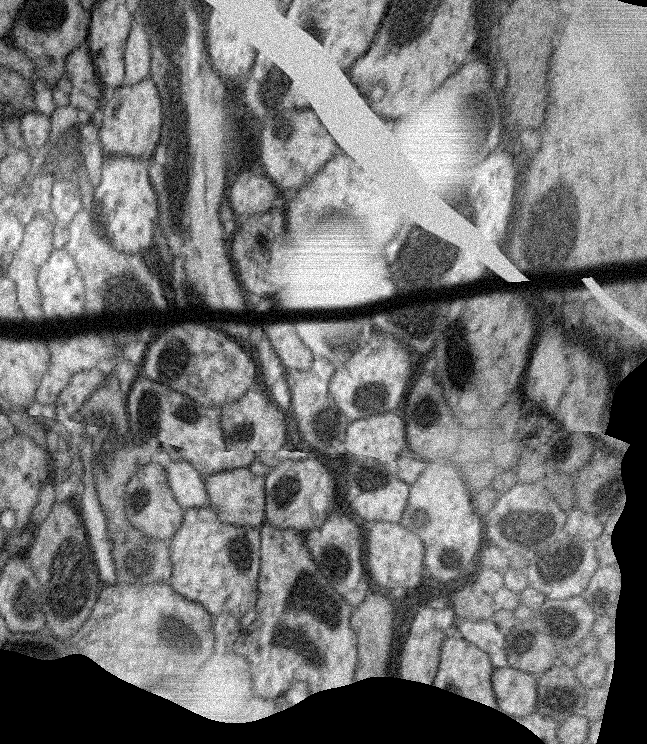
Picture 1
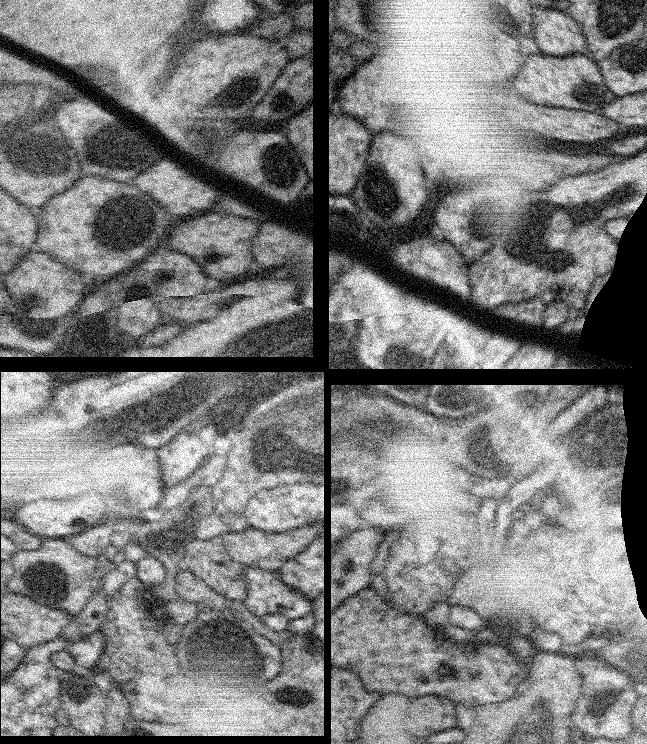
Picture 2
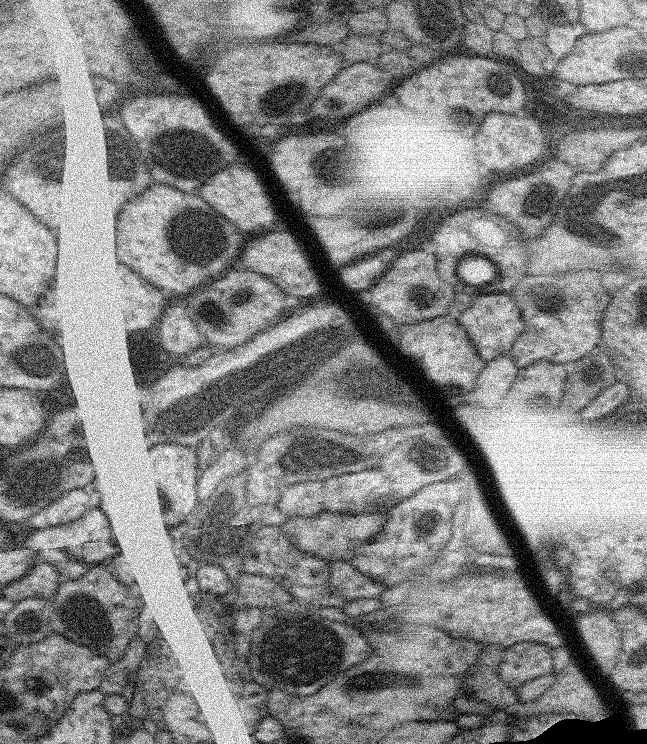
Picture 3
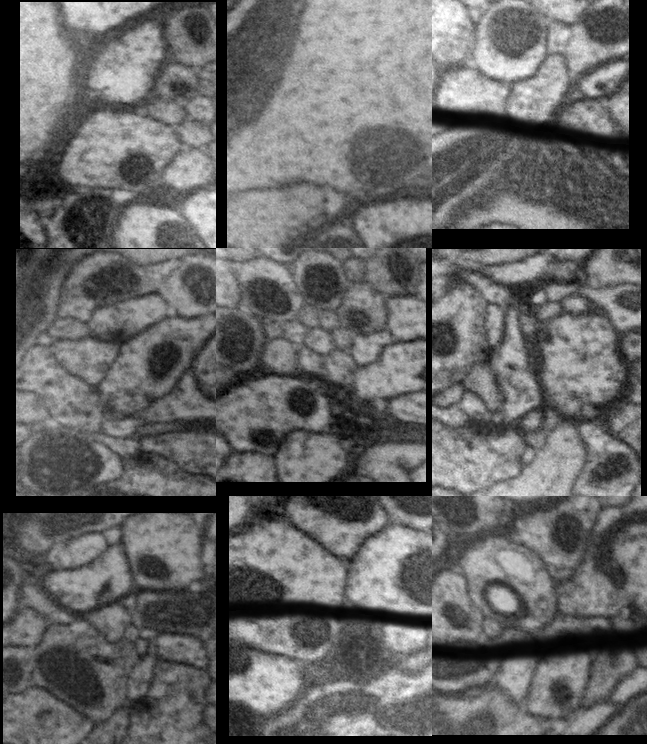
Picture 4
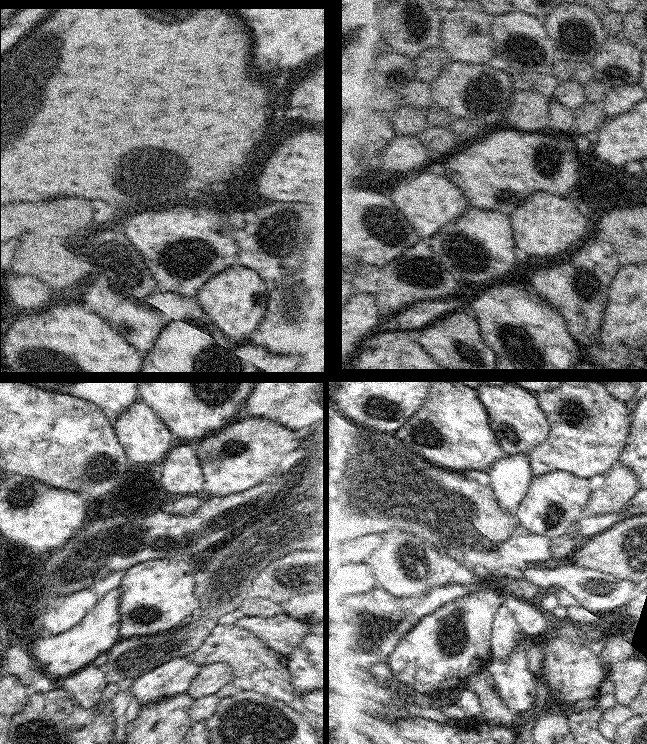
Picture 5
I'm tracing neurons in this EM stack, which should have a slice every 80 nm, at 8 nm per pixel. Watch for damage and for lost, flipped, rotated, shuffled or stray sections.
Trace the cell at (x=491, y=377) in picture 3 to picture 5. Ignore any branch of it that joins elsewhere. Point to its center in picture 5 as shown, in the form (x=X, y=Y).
(x=509, y=478)

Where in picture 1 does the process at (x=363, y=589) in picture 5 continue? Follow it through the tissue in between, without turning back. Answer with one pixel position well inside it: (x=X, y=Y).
(x=61, y=289)

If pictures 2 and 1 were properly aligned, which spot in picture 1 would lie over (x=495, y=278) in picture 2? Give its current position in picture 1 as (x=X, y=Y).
(x=280, y=563)

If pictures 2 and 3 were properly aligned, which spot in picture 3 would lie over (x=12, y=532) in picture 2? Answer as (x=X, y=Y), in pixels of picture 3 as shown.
(x=50, y=559)

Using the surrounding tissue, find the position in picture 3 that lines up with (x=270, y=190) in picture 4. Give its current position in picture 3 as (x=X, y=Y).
(x=19, y=95)

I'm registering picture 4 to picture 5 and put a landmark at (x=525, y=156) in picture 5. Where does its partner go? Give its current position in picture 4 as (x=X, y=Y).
(x=285, y=403)

